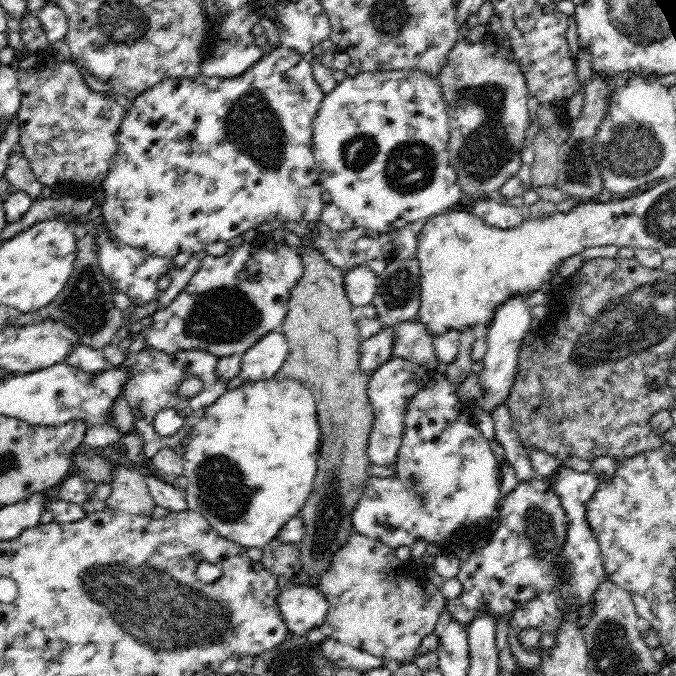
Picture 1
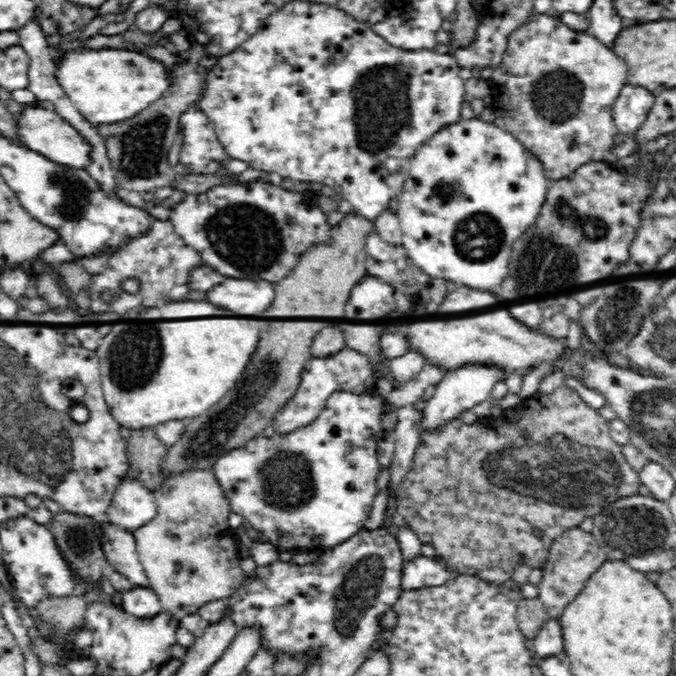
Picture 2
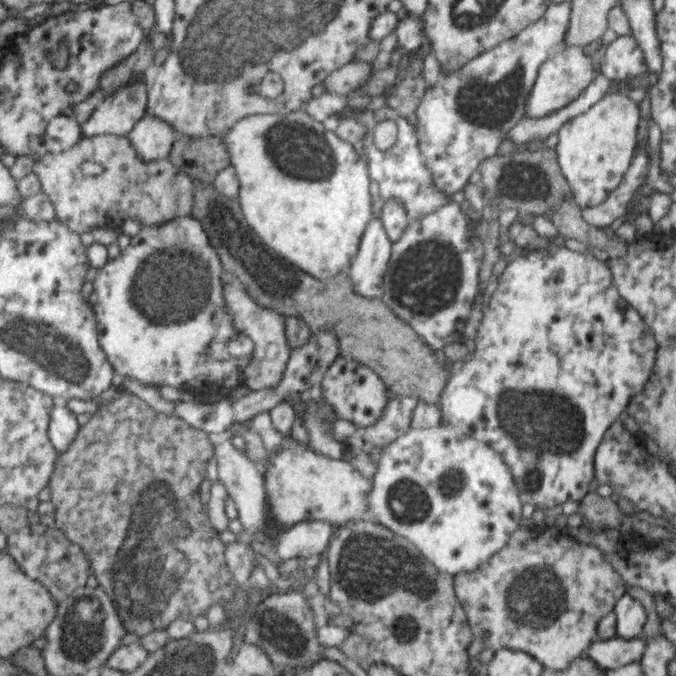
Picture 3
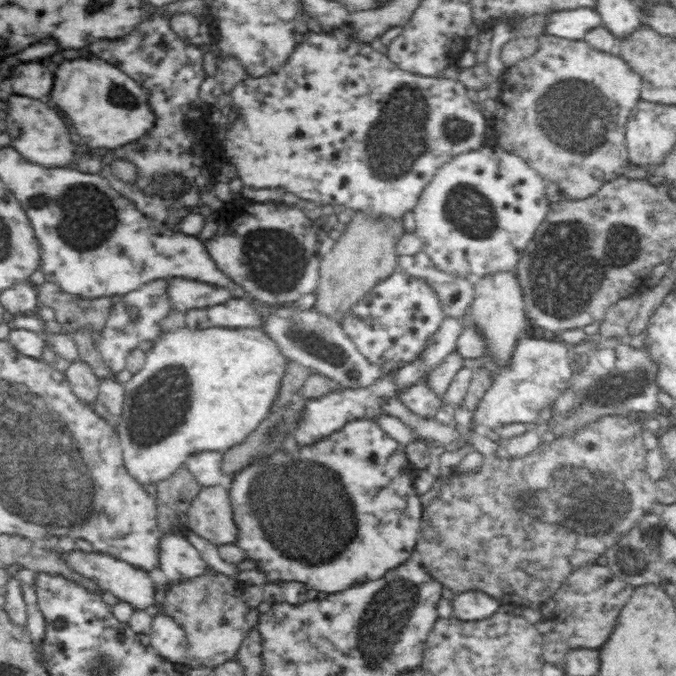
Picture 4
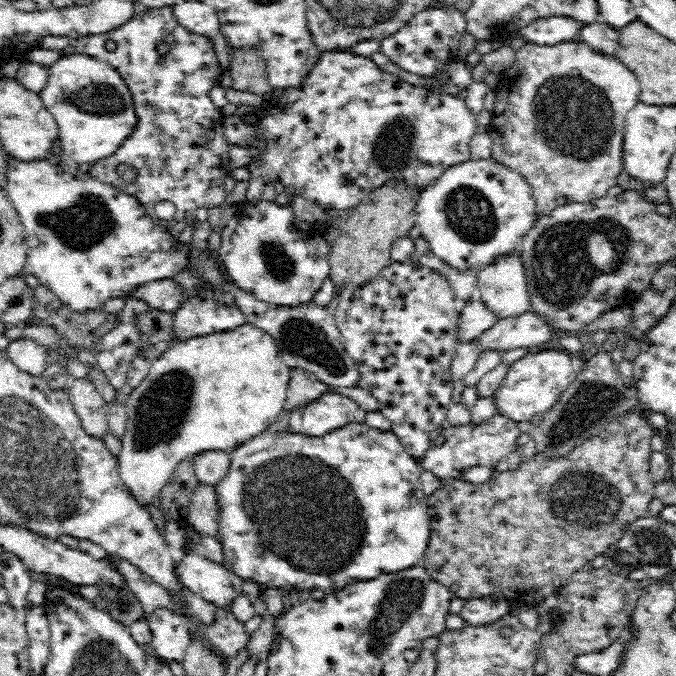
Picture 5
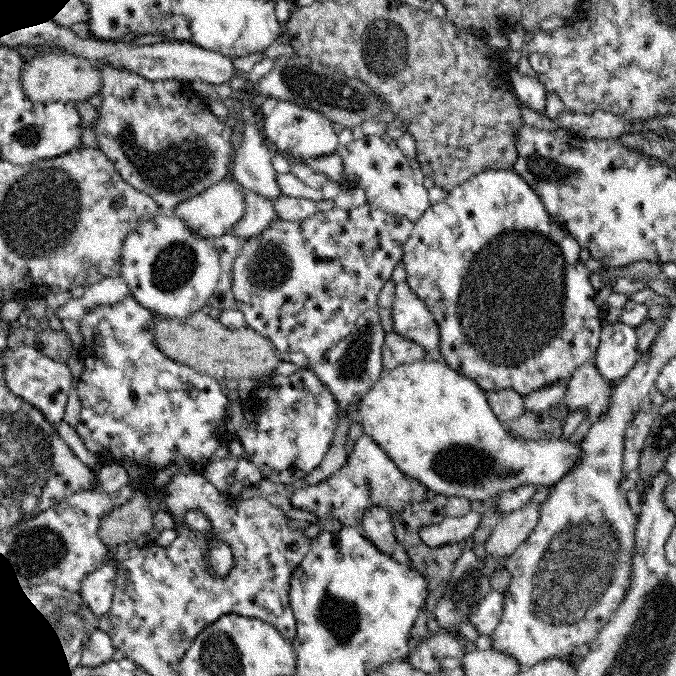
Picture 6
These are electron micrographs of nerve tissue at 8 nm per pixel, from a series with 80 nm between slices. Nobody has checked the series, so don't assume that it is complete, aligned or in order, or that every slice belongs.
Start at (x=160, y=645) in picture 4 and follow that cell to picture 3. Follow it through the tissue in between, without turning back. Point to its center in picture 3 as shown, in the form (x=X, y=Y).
(x=61, y=134)

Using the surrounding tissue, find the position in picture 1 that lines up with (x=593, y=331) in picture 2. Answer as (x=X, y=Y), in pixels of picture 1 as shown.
(x=576, y=195)

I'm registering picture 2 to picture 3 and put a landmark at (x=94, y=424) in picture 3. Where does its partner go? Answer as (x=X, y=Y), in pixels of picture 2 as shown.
(x=429, y=540)

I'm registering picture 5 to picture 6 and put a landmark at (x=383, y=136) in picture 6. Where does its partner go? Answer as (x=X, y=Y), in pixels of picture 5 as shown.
(x=504, y=461)

